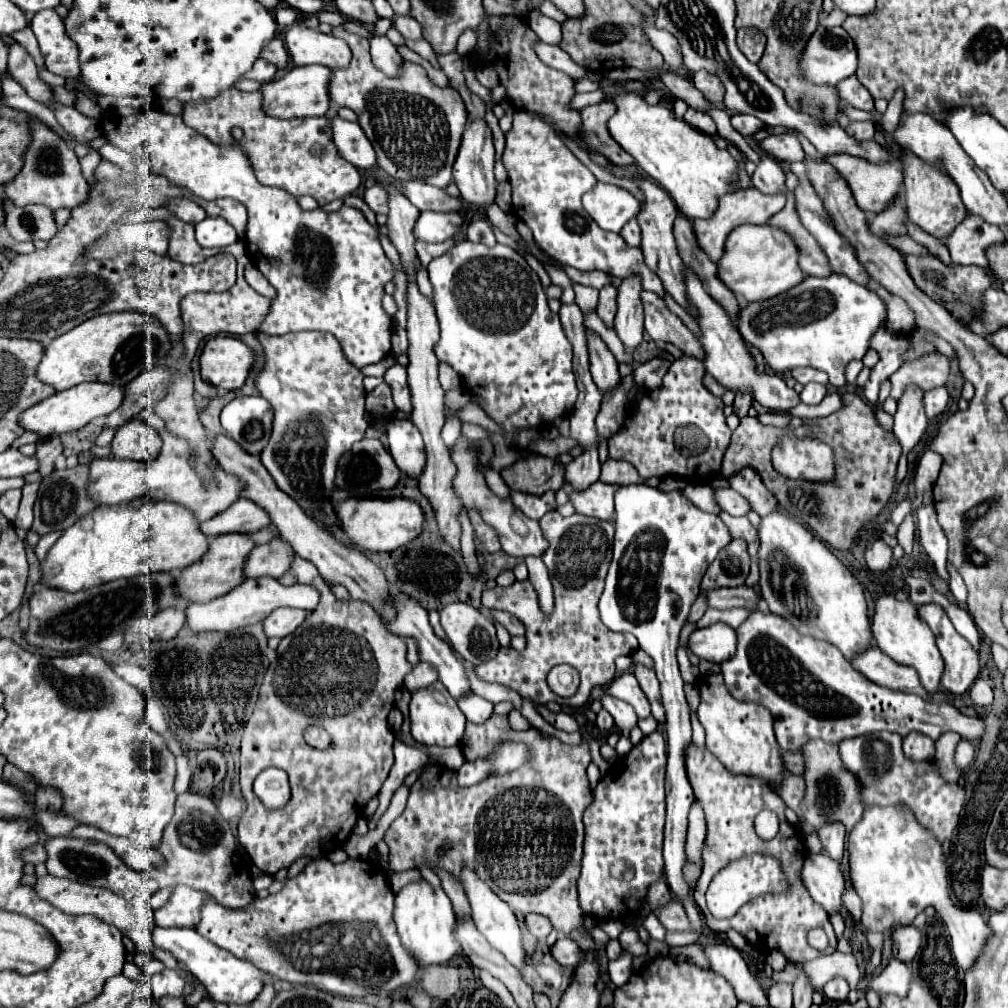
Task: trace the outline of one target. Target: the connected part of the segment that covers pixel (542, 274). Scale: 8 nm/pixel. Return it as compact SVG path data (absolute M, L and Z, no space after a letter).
M527 255L527 263L531 265L531 269L539 275L539 279L541 279L541 285L543 285L543 289L547 289L549 285L551 285L551 281L549 281L549 275L547 275L547 271L543 269L543 265L533 257L533 255Z

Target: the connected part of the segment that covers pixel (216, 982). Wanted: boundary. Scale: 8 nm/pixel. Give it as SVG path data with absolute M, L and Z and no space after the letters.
M155 927L153 939L159 947L167 949L173 953L177 961L183 961L187 969L201 981L205 983L209 995L219 1001L219 1003L237 1003L237 1005L249 1005L257 995L261 993L267 973L253 967L253 963L245 959L237 959L235 955L229 955L229 951L221 951L217 945L201 937L195 929L189 927L175 927L175 929L165 929L165 927Z

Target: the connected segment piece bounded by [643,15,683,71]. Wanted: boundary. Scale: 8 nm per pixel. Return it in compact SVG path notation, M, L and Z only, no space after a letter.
M643 15L643 17L645 17L643 29L645 29L649 41L653 43L653 47L657 47L657 49L663 53L665 63L667 63L671 69L675 69L675 71L681 69L681 67L683 67L683 59L681 59L681 47L679 47L679 43L677 43L677 39L675 39L671 33L667 33L667 31L657 29L657 27L653 25L653 21L651 21L651 17L647 17L647 15Z

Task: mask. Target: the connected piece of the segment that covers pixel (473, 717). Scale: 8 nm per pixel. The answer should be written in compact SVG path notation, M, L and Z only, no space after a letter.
M469 693L463 699L459 699L459 707L465 713L467 721L473 721L473 723L483 723L485 717L493 713L493 703L475 693Z

